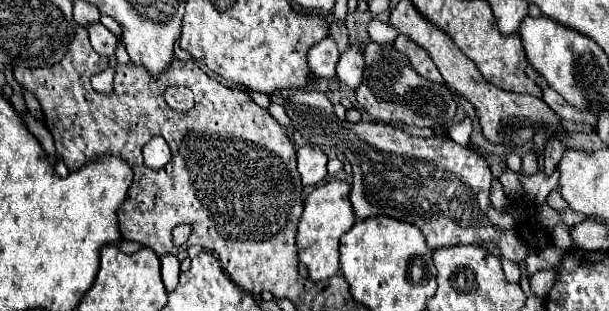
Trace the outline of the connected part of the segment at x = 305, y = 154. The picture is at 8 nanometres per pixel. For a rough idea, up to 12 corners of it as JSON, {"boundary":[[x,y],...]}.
{"boundary":[[317,145],[297,151],[301,183],[317,185],[327,175],[327,155]]}

